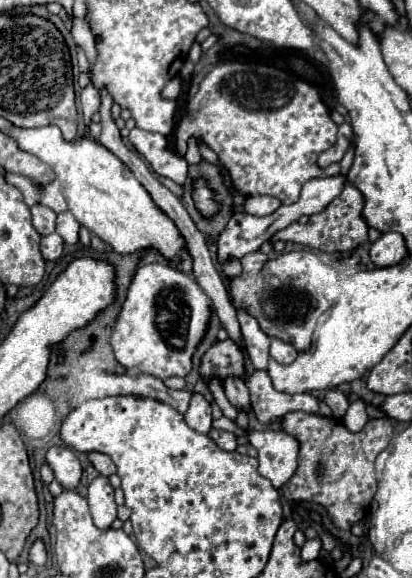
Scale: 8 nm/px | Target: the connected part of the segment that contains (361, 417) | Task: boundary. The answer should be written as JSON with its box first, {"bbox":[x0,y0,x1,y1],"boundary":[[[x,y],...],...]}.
{"bbox":[343,403,369,433],"boundary":[[[351,403],[349,411],[343,417],[343,425],[353,433],[361,431],[367,421],[369,421],[369,417],[365,413],[365,403]]]}

